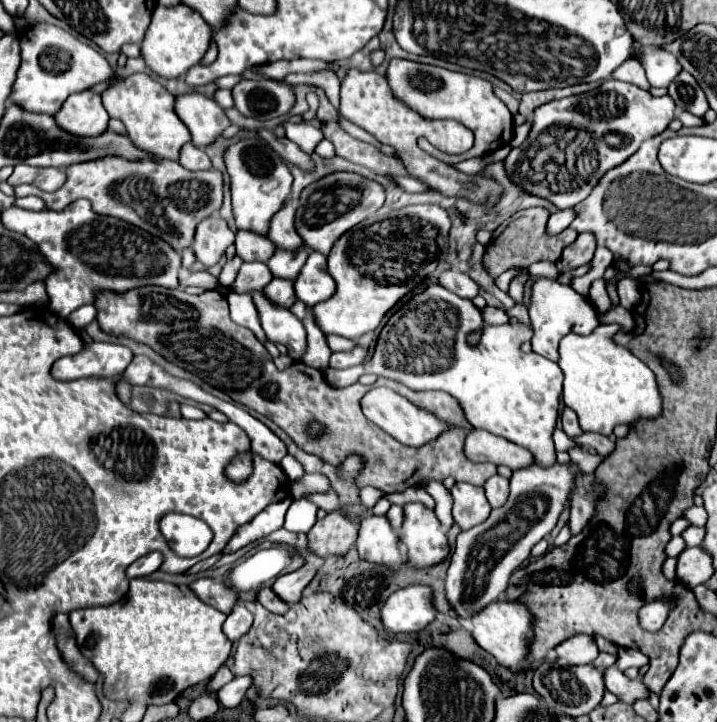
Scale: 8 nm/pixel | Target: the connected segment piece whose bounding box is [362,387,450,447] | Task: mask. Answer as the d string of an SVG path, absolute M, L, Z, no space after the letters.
M374 387L372 391L368 391L362 399L362 411L364 415L376 423L378 427L382 427L386 433L390 433L396 441L410 445L410 447L422 447L430 441L434 441L438 435L442 435L450 425L446 425L446 421L440 421L434 413L430 413L428 409L422 409L418 405L414 405L410 399L398 395L398 393L390 393L390 389L384 387Z

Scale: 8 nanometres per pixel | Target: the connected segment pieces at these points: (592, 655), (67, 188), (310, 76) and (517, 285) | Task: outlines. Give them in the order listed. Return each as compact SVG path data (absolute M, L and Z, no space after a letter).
M572 637L556 647L558 657L566 661L566 665L588 665L598 657L598 647L594 637Z
M102 157L96 161L70 165L70 167L66 167L66 175L68 175L66 183L54 193L46 193L42 189L38 189L36 185L26 183L26 185L16 187L16 197L38 195L46 201L46 207L54 209L54 211L60 211L66 205L70 205L72 201L84 197L84 199L92 201L92 207L96 213L118 217L132 225L138 225L140 229L146 229L148 233L162 237L166 243L174 245L174 249L178 249L178 251L186 249L192 243L198 221L202 221L202 217L214 215L222 207L222 173L220 171L216 171L216 169L188 171L180 163L168 161L168 159L164 159L164 161L126 161L122 157Z
M318 71L318 73L296 73L296 75L288 75L286 83L290 85L316 85L320 89L326 91L326 97L330 99L330 103L338 109L340 105L340 83L336 73L332 71Z
M528 275L514 277L514 279L512 279L508 293L510 293L510 297L514 297L514 299L516 299L516 303L520 303L520 301L524 299L524 285L526 285L526 281L528 281L528 279L530 279Z

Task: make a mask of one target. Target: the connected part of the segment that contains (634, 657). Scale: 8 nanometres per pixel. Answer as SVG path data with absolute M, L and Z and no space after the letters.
M624 647L618 649L618 661L616 661L616 665L618 665L620 671L624 671L628 667L640 669L640 667L644 667L648 663L650 663L650 659L644 653L640 653L638 649L624 649Z

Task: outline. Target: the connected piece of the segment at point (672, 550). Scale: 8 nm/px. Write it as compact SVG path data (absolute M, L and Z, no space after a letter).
M678 535L678 537L672 537L670 543L666 545L666 555L668 555L668 557L678 557L684 549L686 549L686 543L684 543L684 539Z

